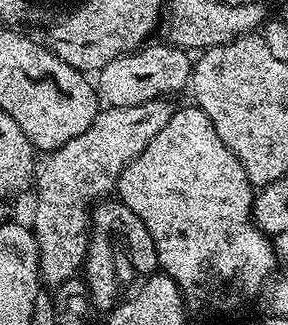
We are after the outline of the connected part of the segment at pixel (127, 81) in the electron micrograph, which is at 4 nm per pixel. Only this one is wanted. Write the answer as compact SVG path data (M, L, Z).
M160 41L154 47L142 46L136 51L115 57L107 61L95 75L95 90L102 104L110 107L139 105L143 101L168 96L168 91L186 90L191 79L191 59L180 47Z

